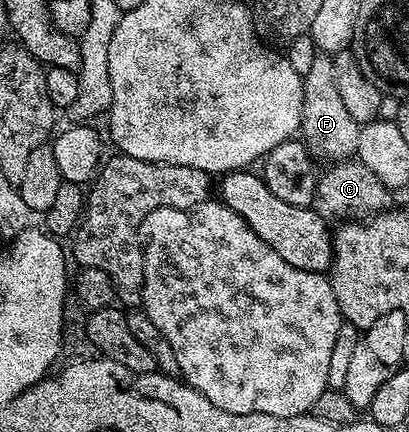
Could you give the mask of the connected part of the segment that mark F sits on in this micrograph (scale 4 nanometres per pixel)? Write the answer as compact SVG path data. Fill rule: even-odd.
M318 52L308 74L302 76L302 91L304 104L302 105L301 141L315 159L327 158L327 163L333 164L349 159L358 148L358 131L360 123L352 120L346 111L340 92L336 88L336 68L334 59L329 54Z

